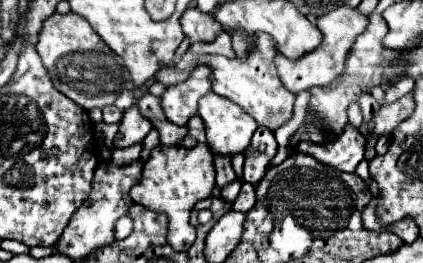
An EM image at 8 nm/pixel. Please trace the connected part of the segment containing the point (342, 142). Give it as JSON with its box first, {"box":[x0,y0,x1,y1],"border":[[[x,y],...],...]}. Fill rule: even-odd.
{"box":[299,124,367,172],"border":[[[347,124],[345,132],[327,142],[327,144],[299,144],[299,152],[307,152],[315,156],[319,162],[329,164],[331,168],[337,168],[341,172],[355,172],[357,164],[363,160],[367,146],[367,138],[351,124]]]}

